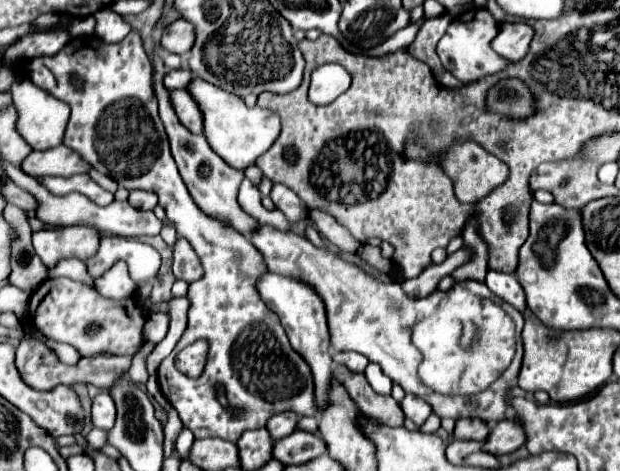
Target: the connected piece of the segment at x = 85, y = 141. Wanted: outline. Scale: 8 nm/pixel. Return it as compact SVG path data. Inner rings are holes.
M131 31L121 43L105 43L95 35L75 37L59 53L51 57L35 57L35 59L25 61L23 73L37 87L47 89L47 93L65 101L71 107L71 117L67 123L63 143L75 149L77 153L81 153L81 157L85 157L85 161L89 161L93 169L109 175L121 187L129 191L141 189L141 191L157 193L159 205L167 211L167 217L175 223L177 233L191 243L191 247L201 259L205 275L199 281L191 283L187 291L187 299L191 303L187 311L189 327L181 335L171 355L161 361L161 367L157 371L159 387L163 395L169 399L169 403L177 409L183 425L193 431L195 439L219 437L219 439L235 443L243 431L261 429L265 421L275 413L295 411L297 415L315 415L311 371L307 369L307 363L303 361L303 357L295 353L293 347L289 345L289 339L285 331L281 329L281 323L275 317L275 313L257 297L255 279L267 271L265 263L261 261L261 253L257 253L251 241L241 237L237 231L229 229L223 221L215 221L213 217L201 213L201 209L197 209L197 205L189 197L189 191L185 189L179 177L177 165L169 149L167 133L157 113L157 99L151 87L151 63L143 51L139 33ZM75 77L81 81L79 87L73 83ZM197 339L209 341L209 361L199 381L193 381L177 369L175 357L181 349L195 343ZM215 383L225 385L227 401L229 401L227 409L221 407L215 399L215 391L213 391Z

